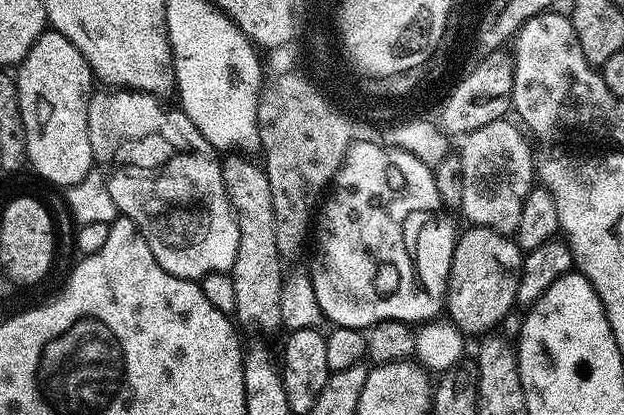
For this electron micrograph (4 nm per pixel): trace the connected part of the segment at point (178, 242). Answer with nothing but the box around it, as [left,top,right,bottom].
[88,88,240,280]

